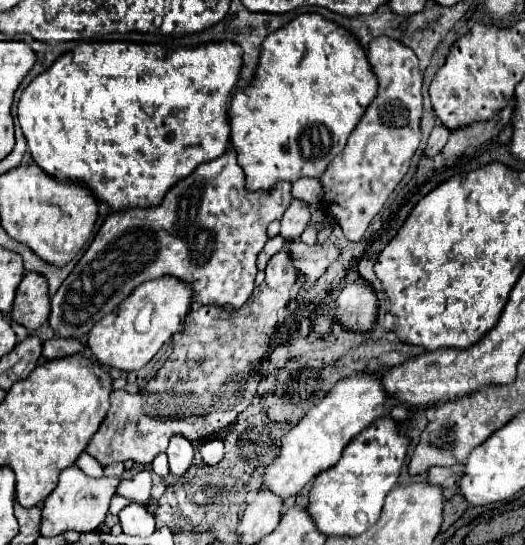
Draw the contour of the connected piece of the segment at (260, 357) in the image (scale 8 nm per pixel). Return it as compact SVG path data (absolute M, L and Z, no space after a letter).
M283 248L269 260L265 280L253 290L249 304L239 310L191 306L183 332L173 336L173 354L147 386L137 394L111 392L109 412L85 452L101 466L125 460L149 466L177 434L195 444L229 428L241 412L239 394L245 390L245 380L255 376L267 360L269 340L281 322L281 310L289 304L289 290L295 280L297 272Z

